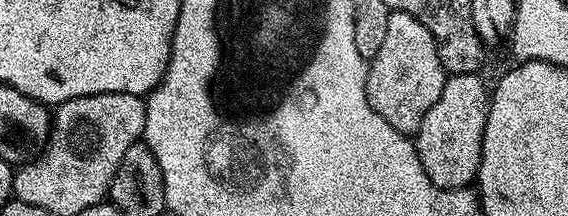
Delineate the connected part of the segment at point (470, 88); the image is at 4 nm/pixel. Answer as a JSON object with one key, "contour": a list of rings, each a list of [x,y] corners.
{"contour":[[[474,72],[449,75],[438,102],[426,110],[426,118],[422,118],[422,126],[414,134],[422,170],[426,170],[430,182],[439,188],[467,188],[478,174],[490,99],[489,85],[484,85],[480,78]]]}

